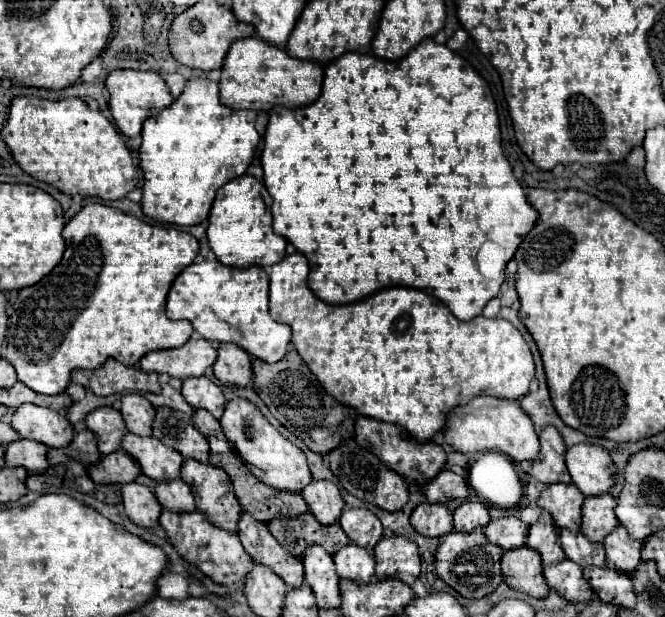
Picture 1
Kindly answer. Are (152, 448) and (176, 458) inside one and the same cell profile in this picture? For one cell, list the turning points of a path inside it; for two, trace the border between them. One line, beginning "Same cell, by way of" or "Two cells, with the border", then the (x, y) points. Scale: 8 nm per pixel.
Same cell, by way of (161, 455)

